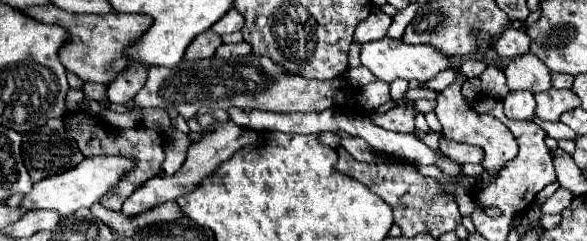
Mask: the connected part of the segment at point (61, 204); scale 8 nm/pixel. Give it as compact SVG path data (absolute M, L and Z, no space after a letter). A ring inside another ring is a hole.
M97 155L97 157L87 157L83 159L77 167L71 171L65 171L61 175L53 175L49 179L43 179L39 183L33 183L33 191L25 195L21 201L21 207L29 209L53 209L59 211L63 217L75 213L81 207L91 207L93 203L99 203L103 195L115 189L115 185L137 167L135 159L121 157L121 155Z

